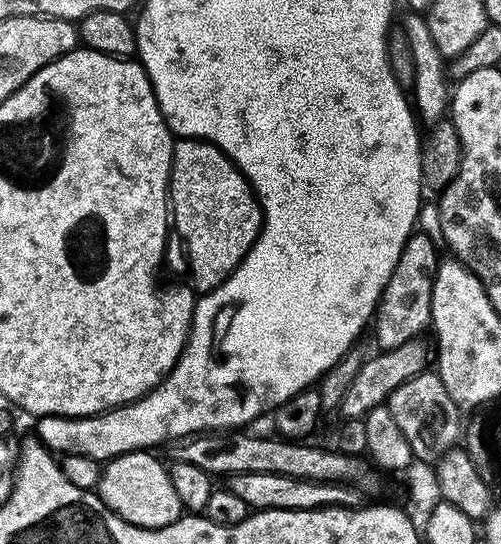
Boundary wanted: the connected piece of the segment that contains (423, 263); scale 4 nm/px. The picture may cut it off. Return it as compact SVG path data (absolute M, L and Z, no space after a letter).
M422 232L414 233L409 243L403 248L403 256L387 284L375 315L375 327L377 326L377 342L382 351L403 348L403 344L418 341L424 330L428 331L433 318L433 277L437 274L439 257L437 258L437 246Z

